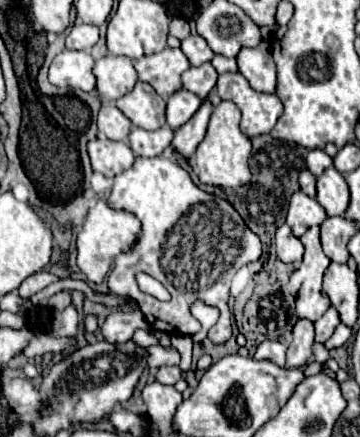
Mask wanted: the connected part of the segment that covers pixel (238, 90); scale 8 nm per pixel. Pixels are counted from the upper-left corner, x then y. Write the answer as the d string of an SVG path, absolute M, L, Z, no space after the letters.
M223 73L217 81L221 99L233 101L241 109L241 131L247 137L269 133L283 113L281 99L275 93L259 93L251 89L241 73Z

